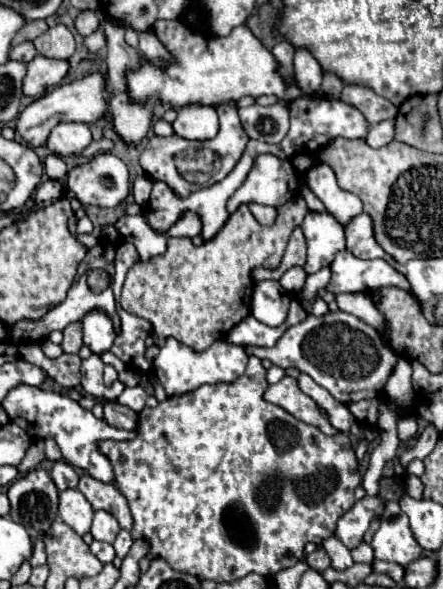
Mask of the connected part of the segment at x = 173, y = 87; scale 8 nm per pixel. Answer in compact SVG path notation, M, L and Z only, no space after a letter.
M163 19L151 25L151 33L155 33L165 45L173 61L163 61L163 65L145 61L137 69L127 71L127 97L131 103L159 101L173 109L183 109L189 105L215 107L219 103L233 103L243 97L277 95L279 99L293 101L305 95L297 85L285 87L285 83L281 83L281 77L277 75L277 61L247 25L235 27L227 37L209 37L207 33L187 27L179 19Z

